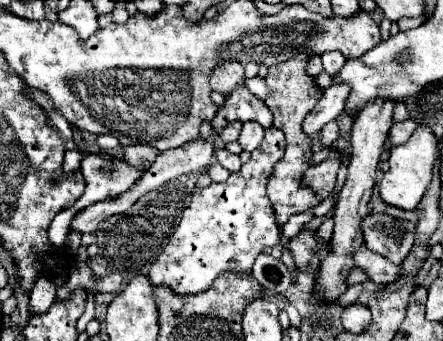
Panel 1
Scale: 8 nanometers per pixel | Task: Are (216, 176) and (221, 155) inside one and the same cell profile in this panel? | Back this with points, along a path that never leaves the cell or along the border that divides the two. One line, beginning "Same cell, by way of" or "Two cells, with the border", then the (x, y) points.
Two cells, with the border (216, 162), (220, 163), (222, 166), (224, 166), (224, 168), (226, 168), (226, 170), (229, 170), (232, 173)

